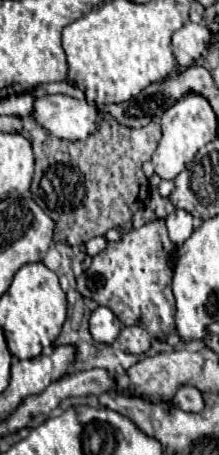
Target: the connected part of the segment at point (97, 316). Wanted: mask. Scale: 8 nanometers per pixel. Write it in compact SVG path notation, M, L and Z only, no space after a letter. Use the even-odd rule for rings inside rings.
M97 307L89 319L89 333L95 343L111 345L121 333L121 323L109 307Z

